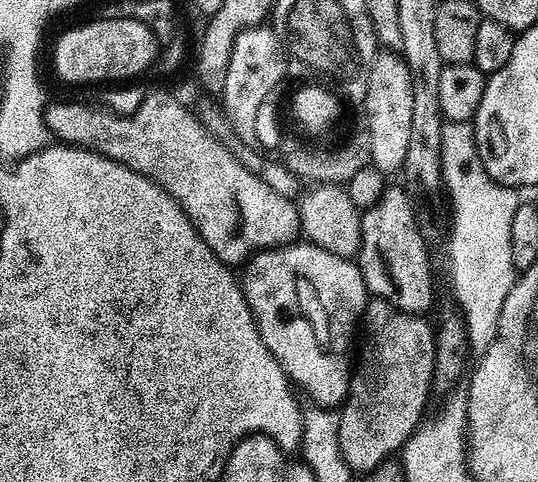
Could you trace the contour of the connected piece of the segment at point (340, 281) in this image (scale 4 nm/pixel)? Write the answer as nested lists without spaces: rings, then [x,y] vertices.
[[[296,240],[285,246],[274,246],[272,250],[252,254],[242,270],[243,295],[255,317],[254,326],[261,332],[265,348],[269,348],[277,364],[281,364],[284,375],[300,391],[303,389],[314,405],[342,407],[351,387],[353,373],[353,350],[351,354],[351,346],[347,342],[353,341],[355,334],[357,338],[357,327],[369,297],[358,265],[352,259],[325,252],[325,248],[314,246],[311,242]]]

